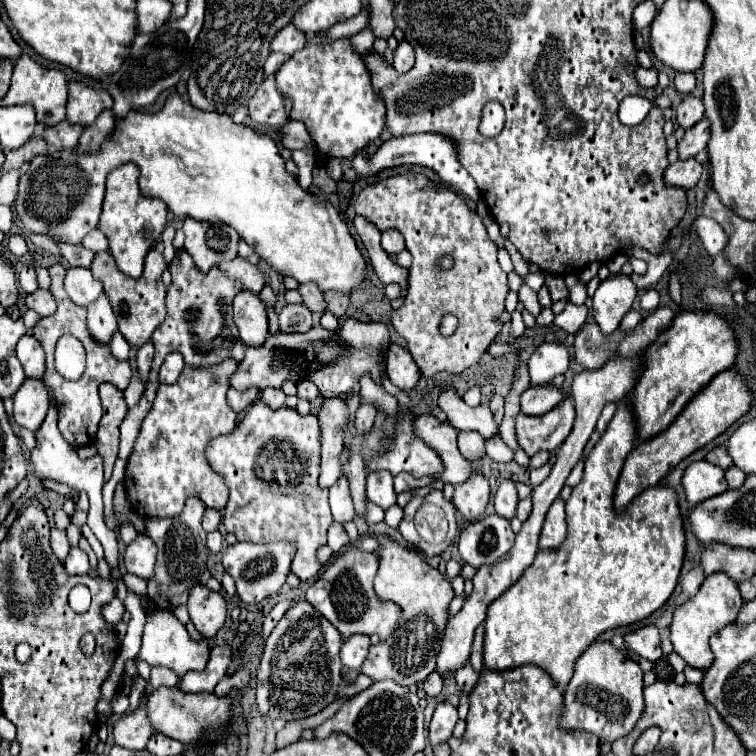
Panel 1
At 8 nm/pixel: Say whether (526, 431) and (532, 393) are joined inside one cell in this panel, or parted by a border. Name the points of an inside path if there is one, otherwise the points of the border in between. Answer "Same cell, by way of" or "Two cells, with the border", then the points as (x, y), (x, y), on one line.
Two cells, with the border (520, 411), (529, 416), (542, 416), (545, 412), (550, 412), (555, 406), (558, 406), (568, 395)

